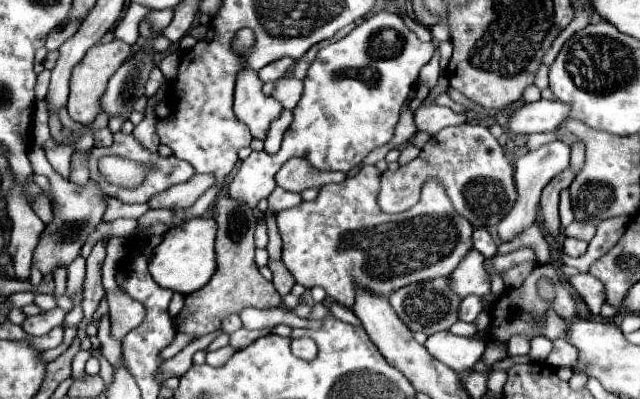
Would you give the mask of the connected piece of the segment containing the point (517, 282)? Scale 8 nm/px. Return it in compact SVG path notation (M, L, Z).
M523 263L523 265L517 265L509 271L505 271L503 275L503 281L505 281L505 287L511 287L511 289L519 289L525 281L525 275L529 275L529 271L535 269L537 263Z

